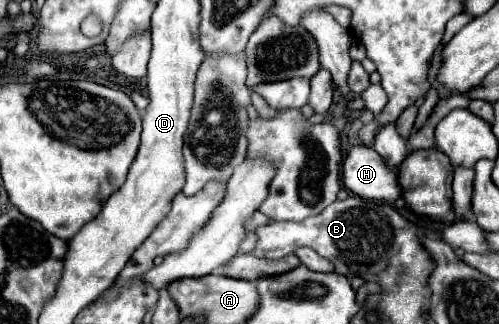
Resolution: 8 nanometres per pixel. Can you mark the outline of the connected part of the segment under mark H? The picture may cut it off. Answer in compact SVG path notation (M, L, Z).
M352 146L344 158L344 186L360 198L366 200L386 200L394 202L400 198L400 184L398 184L398 168L390 168L382 156L374 148L366 146Z

